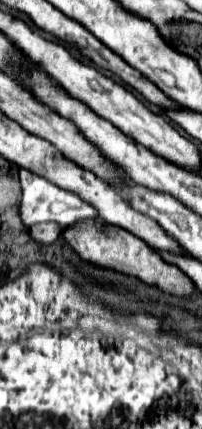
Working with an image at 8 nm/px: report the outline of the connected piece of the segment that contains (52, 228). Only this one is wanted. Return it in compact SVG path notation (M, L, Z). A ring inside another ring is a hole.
M41 222L41 224L33 224L29 230L31 230L31 236L33 236L37 242L51 244L51 242L55 242L55 240L61 236L63 226L57 224L57 222Z

